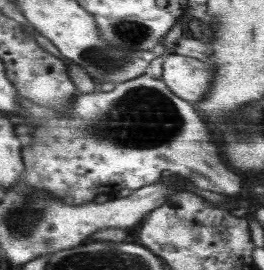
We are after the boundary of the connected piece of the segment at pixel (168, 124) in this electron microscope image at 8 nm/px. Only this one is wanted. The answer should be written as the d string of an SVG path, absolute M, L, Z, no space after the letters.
M144 73L130 81L116 83L112 91L102 92L98 88L95 92L76 95L69 112L65 114L32 104L19 96L18 104L25 107L25 123L32 125L32 131L22 139L21 146L25 185L43 189L52 197L73 205L90 203L94 197L106 195L108 191L137 190L159 181L169 173L194 180L199 186L215 189L217 193L230 197L240 195L246 188L242 183L244 177L234 175L222 165L210 131L202 123L196 108L172 93L162 78L156 79Z

